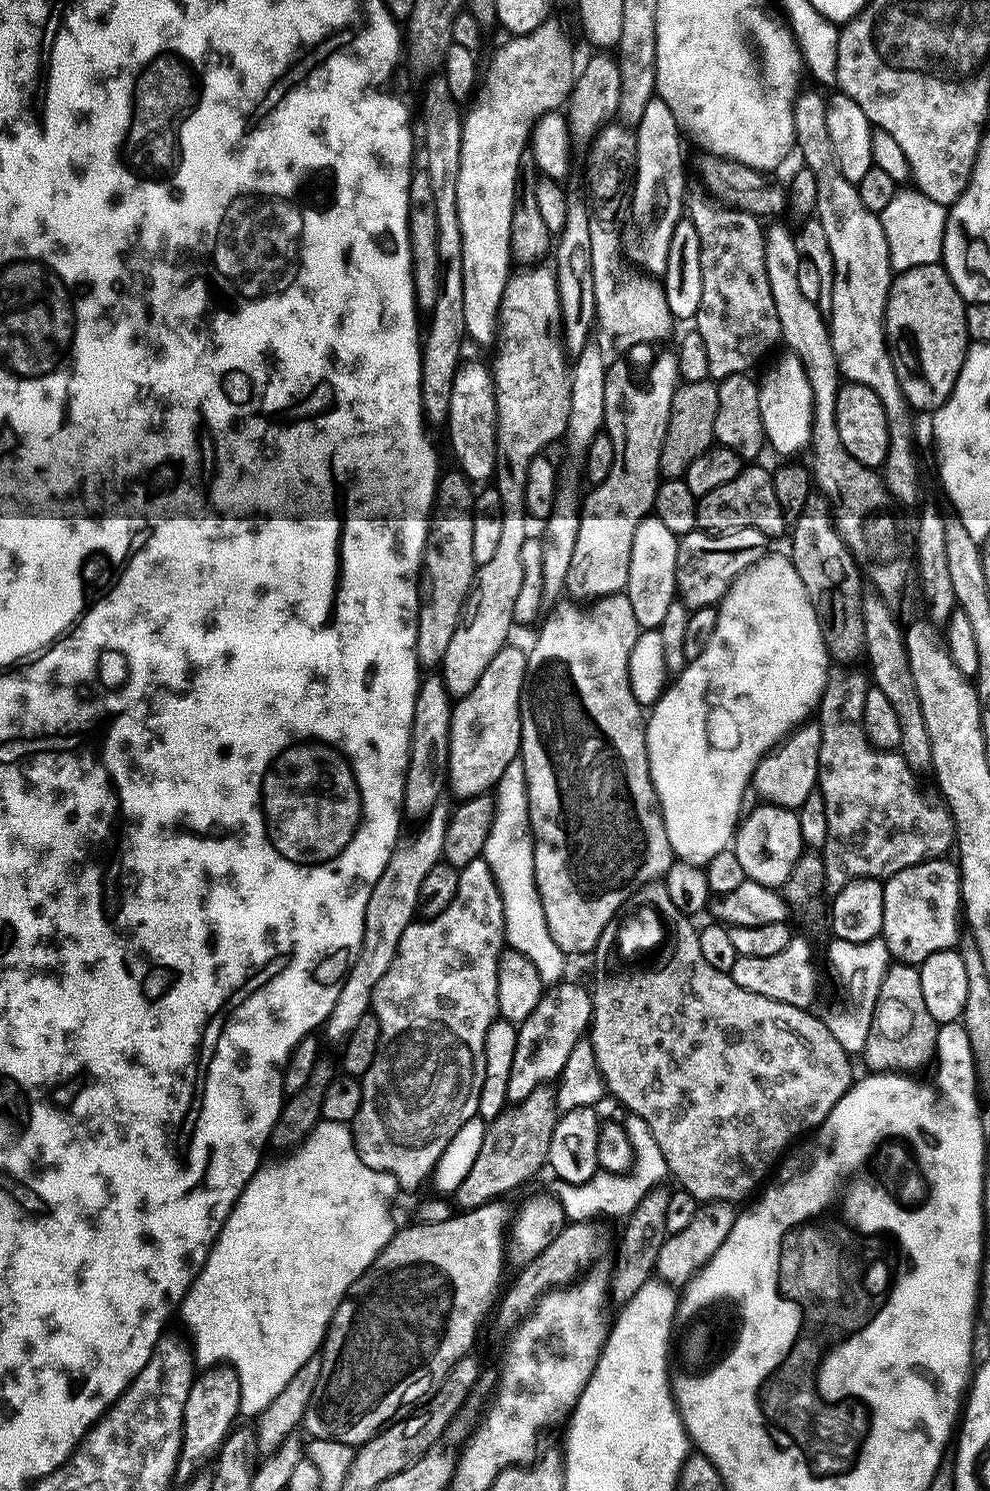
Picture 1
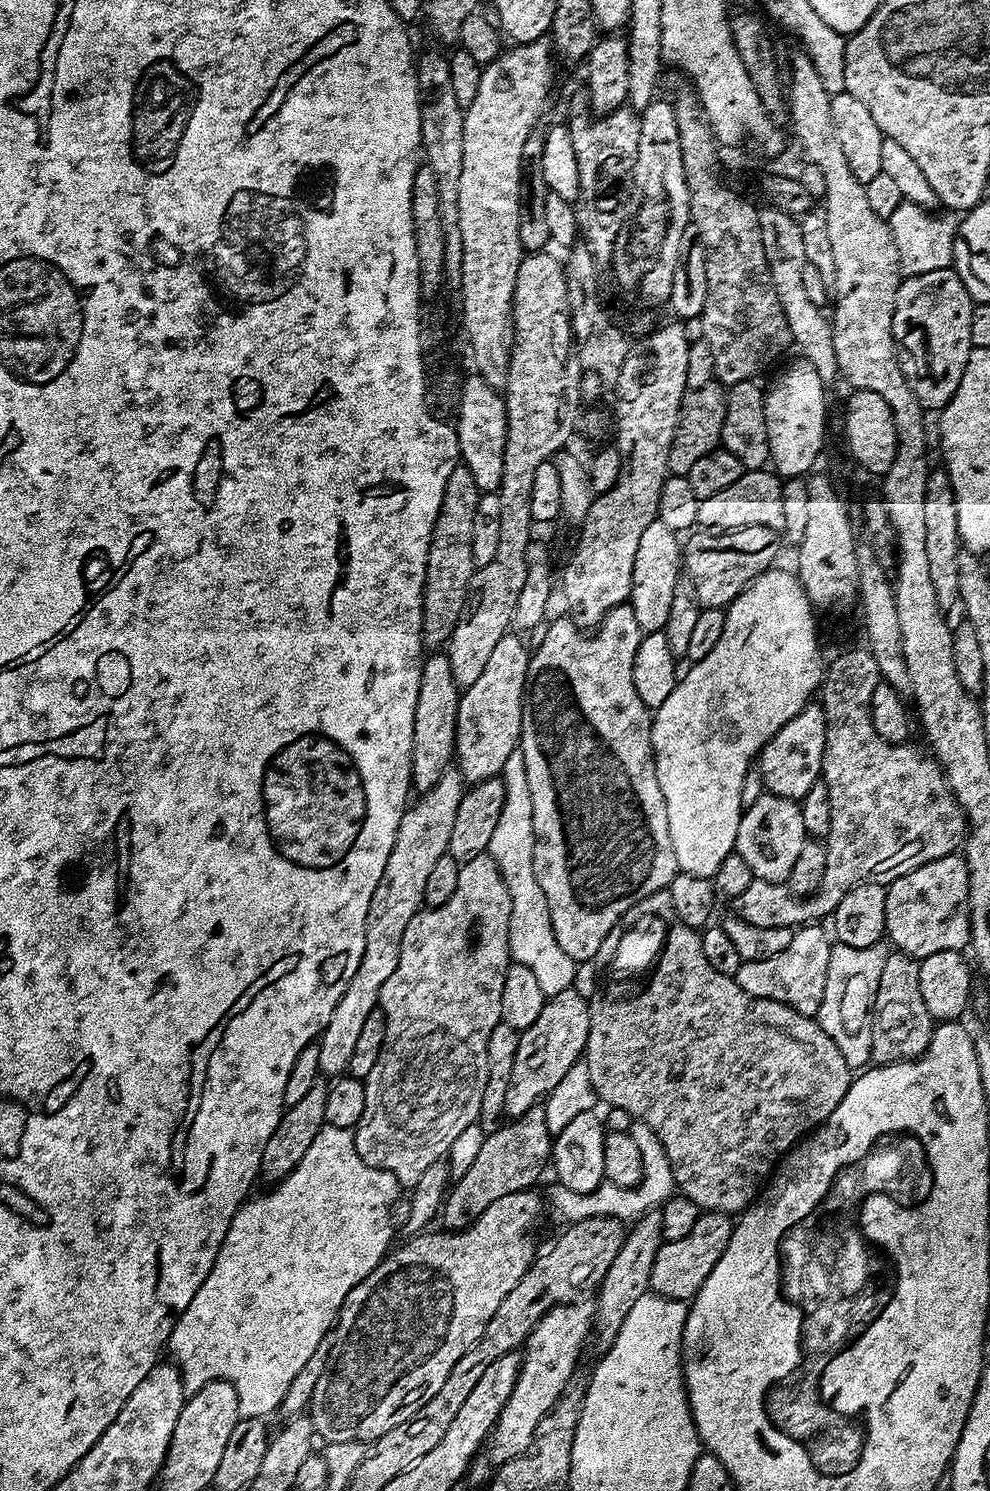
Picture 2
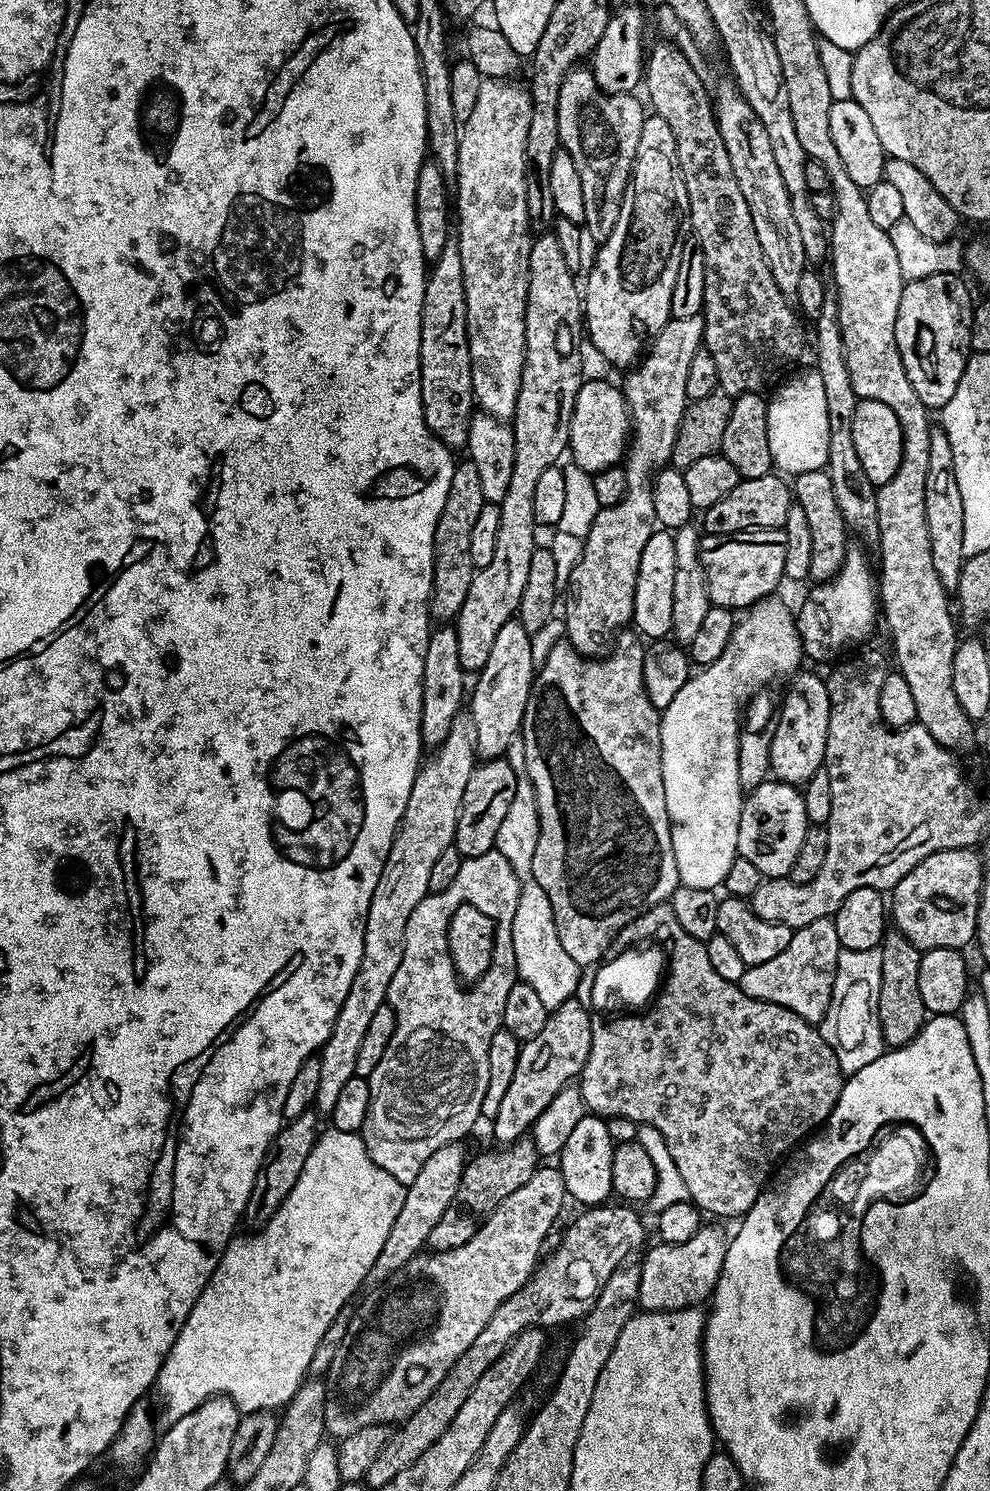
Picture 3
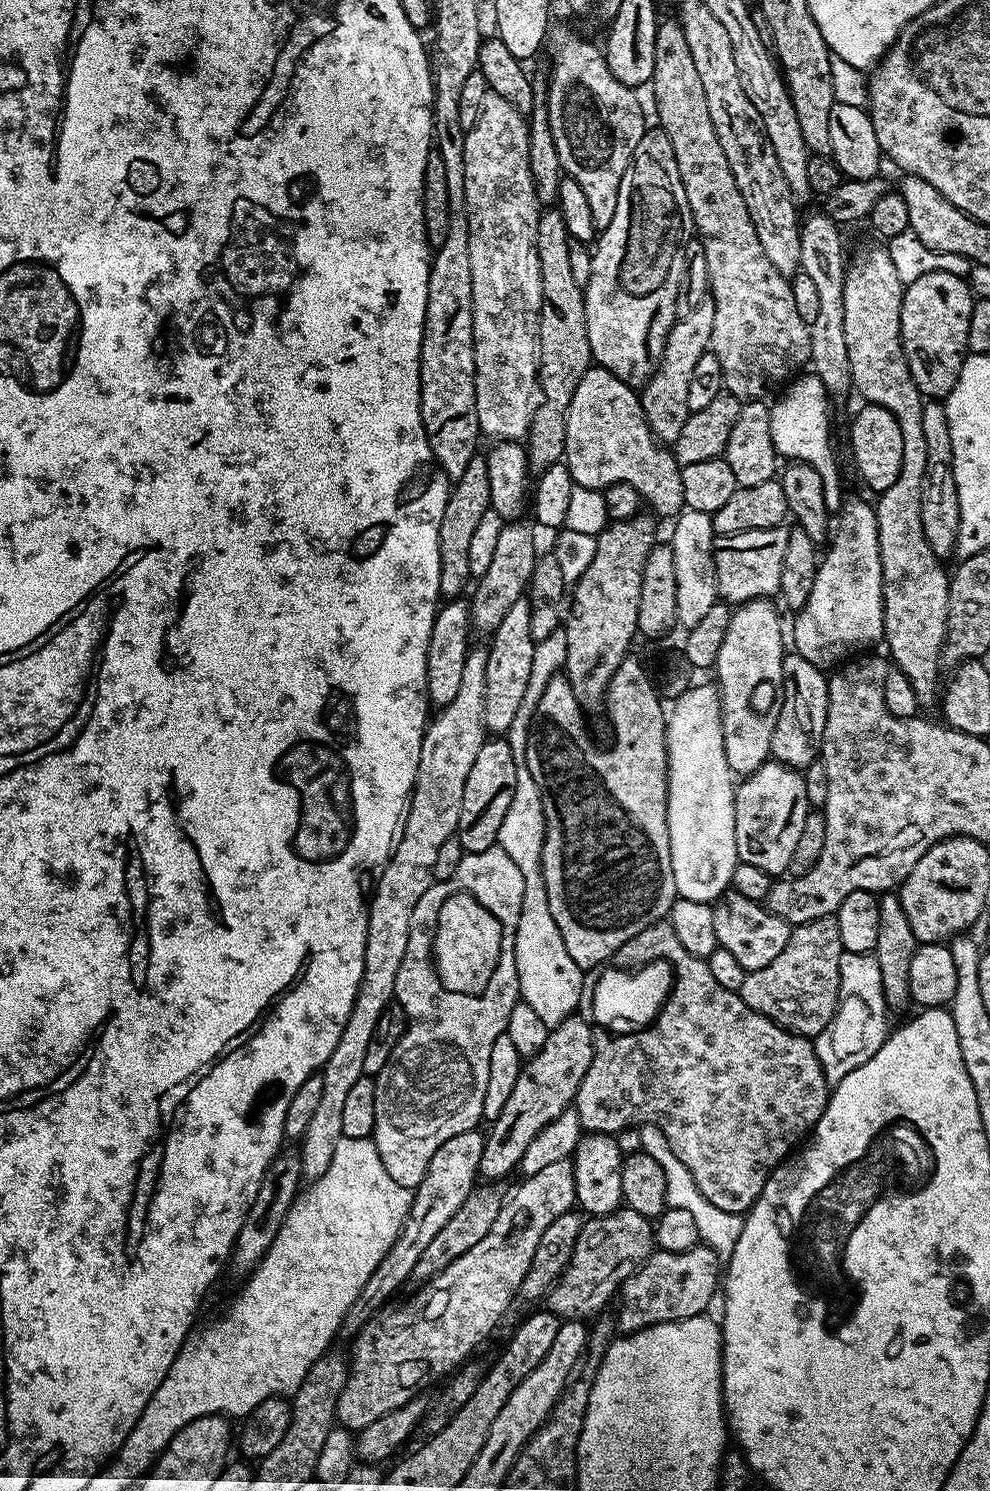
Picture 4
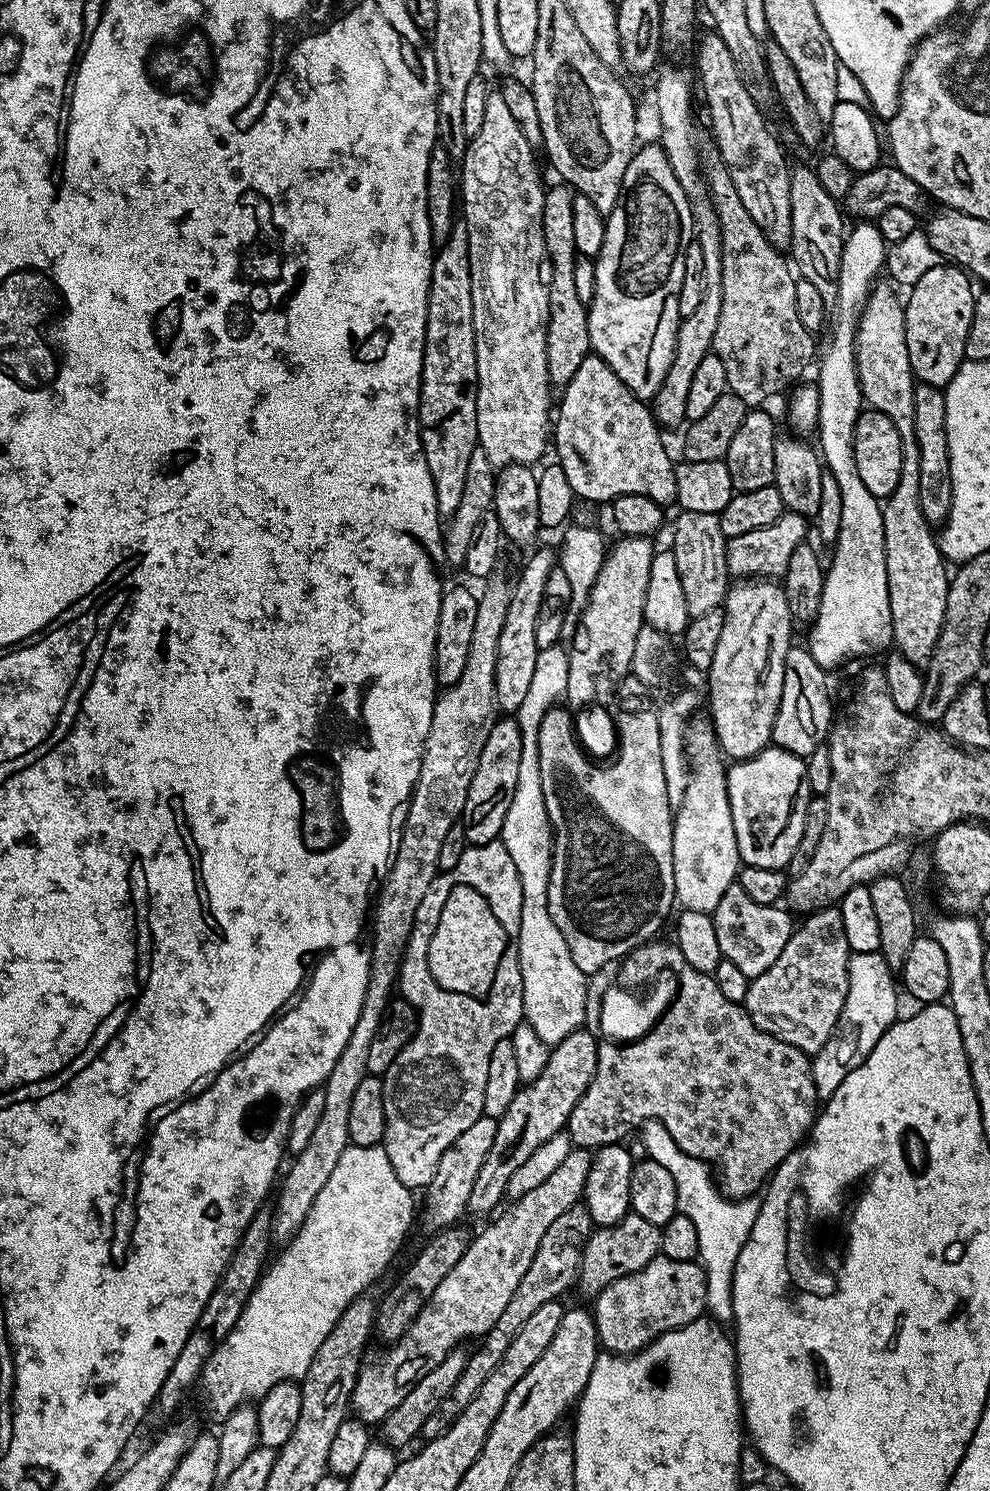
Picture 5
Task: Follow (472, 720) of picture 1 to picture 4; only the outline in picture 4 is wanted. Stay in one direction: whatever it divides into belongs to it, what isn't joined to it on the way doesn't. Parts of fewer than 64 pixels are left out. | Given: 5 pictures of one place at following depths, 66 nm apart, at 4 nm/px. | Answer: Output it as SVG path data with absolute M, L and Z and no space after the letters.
M521 598L506 610L506 618L491 633L492 644L487 645L488 661L486 662L486 694L484 695L484 727L489 733L507 733L514 722L514 714L518 714L518 706L522 706L522 698L526 694L526 682L530 682L530 662L534 662L534 646L536 641L530 634L530 610L527 599Z

